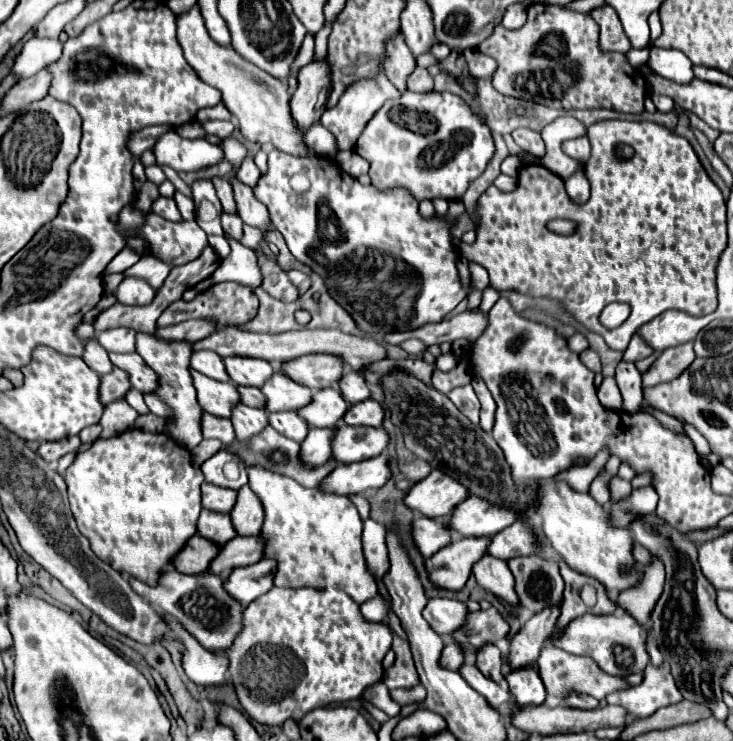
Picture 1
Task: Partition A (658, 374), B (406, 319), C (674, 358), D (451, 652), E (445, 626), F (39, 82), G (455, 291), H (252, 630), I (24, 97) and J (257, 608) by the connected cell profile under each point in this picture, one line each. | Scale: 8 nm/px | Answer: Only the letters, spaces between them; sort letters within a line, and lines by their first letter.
A C
B G
D
E
F I
H J

